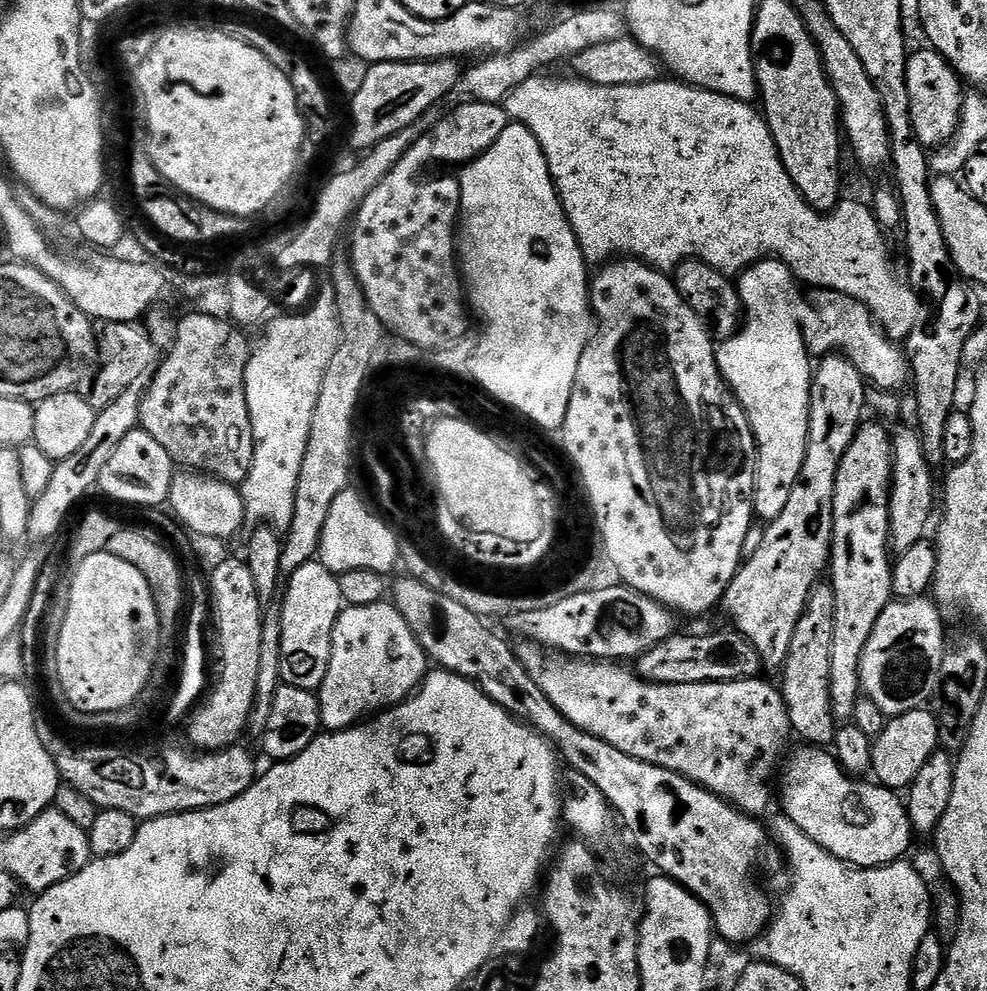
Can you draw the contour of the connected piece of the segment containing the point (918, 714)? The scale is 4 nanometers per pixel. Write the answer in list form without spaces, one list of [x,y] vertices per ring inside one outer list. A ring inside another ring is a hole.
[[[927,707],[915,708],[901,716],[891,717],[880,729],[879,736],[873,739],[871,775],[876,775],[875,779],[885,788],[893,790],[907,789],[908,785],[914,782],[914,778],[918,778],[918,770],[922,770],[922,766],[926,766],[926,762],[936,753],[939,743],[935,715]]]

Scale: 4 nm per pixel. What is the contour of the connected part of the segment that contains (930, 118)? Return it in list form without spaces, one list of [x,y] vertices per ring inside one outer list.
[[[935,50],[928,52],[913,51],[908,57],[906,66],[906,86],[908,87],[908,102],[910,104],[910,118],[912,129],[916,131],[916,139],[925,149],[935,150],[948,143],[962,122],[962,95],[960,96],[961,77],[948,65],[948,61]]]

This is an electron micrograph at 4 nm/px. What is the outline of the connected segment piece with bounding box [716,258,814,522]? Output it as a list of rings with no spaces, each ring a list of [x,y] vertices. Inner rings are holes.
[[[769,258],[761,260],[759,264],[754,264],[752,267],[744,269],[738,280],[738,291],[740,293],[740,302],[746,315],[743,317],[742,327],[739,331],[723,341],[723,343],[719,345],[716,353],[716,361],[720,367],[720,372],[724,375],[724,380],[728,383],[728,387],[735,392],[737,402],[744,407],[744,412],[748,415],[748,424],[752,427],[752,433],[756,439],[756,491],[752,493],[752,503],[754,505],[755,515],[759,517],[759,519],[761,516],[761,521],[764,522],[778,518],[778,514],[782,514],[782,510],[785,508],[787,500],[790,499],[790,490],[794,490],[794,486],[798,482],[798,474],[802,470],[802,462],[806,458],[806,442],[808,441],[808,403],[812,401],[812,374],[814,368],[811,363],[808,365],[810,353],[808,347],[804,345],[802,312],[799,312],[799,310],[796,309],[796,303],[800,300],[799,290],[801,291],[792,269],[778,259]]]

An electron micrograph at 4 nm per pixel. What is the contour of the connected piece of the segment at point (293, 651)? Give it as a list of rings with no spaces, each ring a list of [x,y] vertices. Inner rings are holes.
[[[319,562],[302,566],[287,577],[288,593],[284,596],[284,608],[279,609],[282,626],[281,681],[302,690],[316,692],[326,678],[330,666],[332,635],[337,618],[345,607],[337,573]]]

